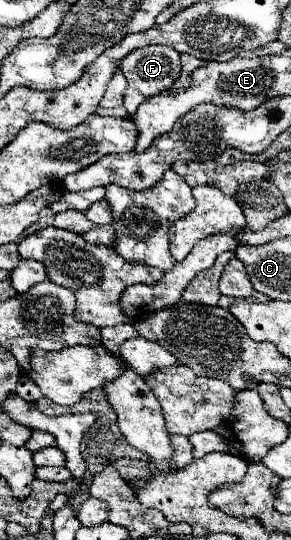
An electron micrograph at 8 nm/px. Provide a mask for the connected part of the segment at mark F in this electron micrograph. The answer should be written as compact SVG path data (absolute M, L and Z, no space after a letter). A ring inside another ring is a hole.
M147 46L147 48L139 48L131 54L127 54L121 62L121 72L123 76L127 78L129 86L127 86L127 92L125 92L125 108L129 114L133 114L139 104L143 100L147 100L149 96L155 96L167 88L173 86L175 78L179 78L179 72L181 72L181 60L179 60L179 52L175 52L173 48L169 46Z

